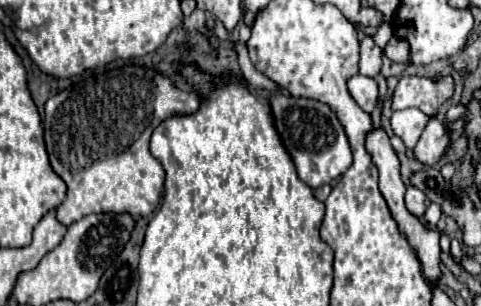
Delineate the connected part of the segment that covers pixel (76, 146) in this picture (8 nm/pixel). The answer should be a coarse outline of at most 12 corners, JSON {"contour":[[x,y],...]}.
{"contour":[[154,68],[84,74],[44,104],[58,220],[152,214],[150,136],[198,112]]}

